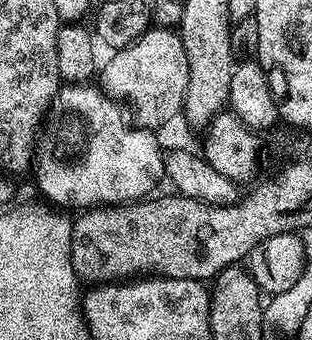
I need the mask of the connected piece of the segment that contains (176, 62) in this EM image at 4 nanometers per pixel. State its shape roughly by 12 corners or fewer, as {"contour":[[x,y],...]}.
{"contour":[[152,26],[97,76],[142,127],[182,113],[189,58],[176,29]]}

